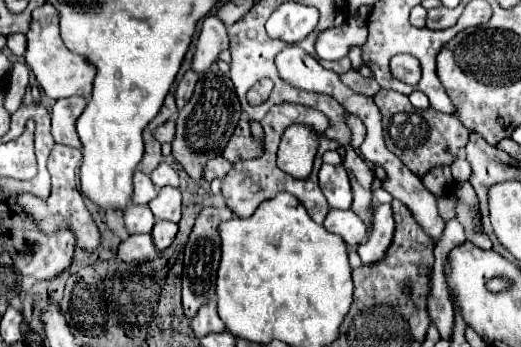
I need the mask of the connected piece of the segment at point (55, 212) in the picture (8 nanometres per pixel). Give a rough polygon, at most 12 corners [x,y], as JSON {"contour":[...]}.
{"contour":[[54,147],[50,197],[20,193],[42,233],[68,229],[92,253],[100,229],[84,205],[76,171],[82,153]]}

